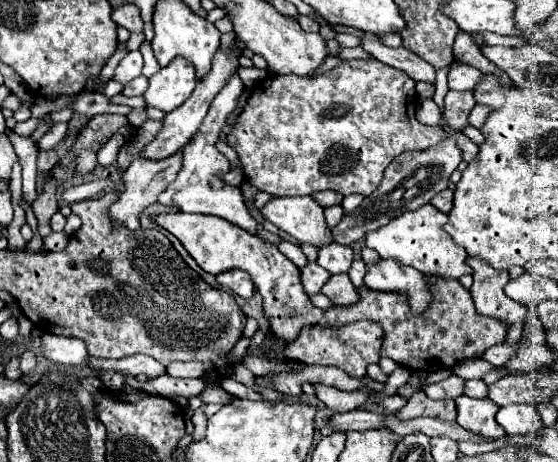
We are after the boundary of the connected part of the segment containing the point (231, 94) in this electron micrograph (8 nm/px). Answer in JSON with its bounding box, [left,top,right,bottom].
[160,70,256,234]

